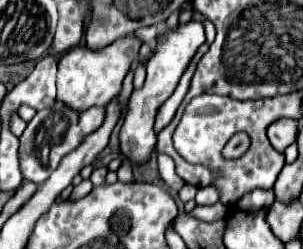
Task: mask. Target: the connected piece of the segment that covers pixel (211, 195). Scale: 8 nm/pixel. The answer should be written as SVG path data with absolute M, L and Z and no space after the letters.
M204 186L204 188L198 188L198 194L196 194L196 204L200 206L212 206L218 202L218 190L214 186Z

